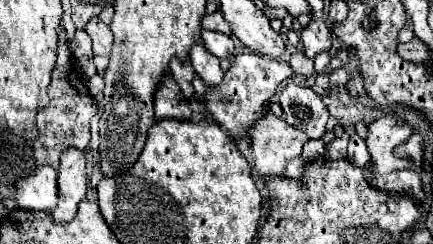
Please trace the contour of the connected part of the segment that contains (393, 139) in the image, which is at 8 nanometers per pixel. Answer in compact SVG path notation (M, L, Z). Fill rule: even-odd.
M394 113L382 115L368 125L366 145L368 145L368 151L372 155L372 161L378 173L394 171L392 169L392 159L394 159L392 149L398 143L404 143L412 133L414 133L412 127L400 121Z

